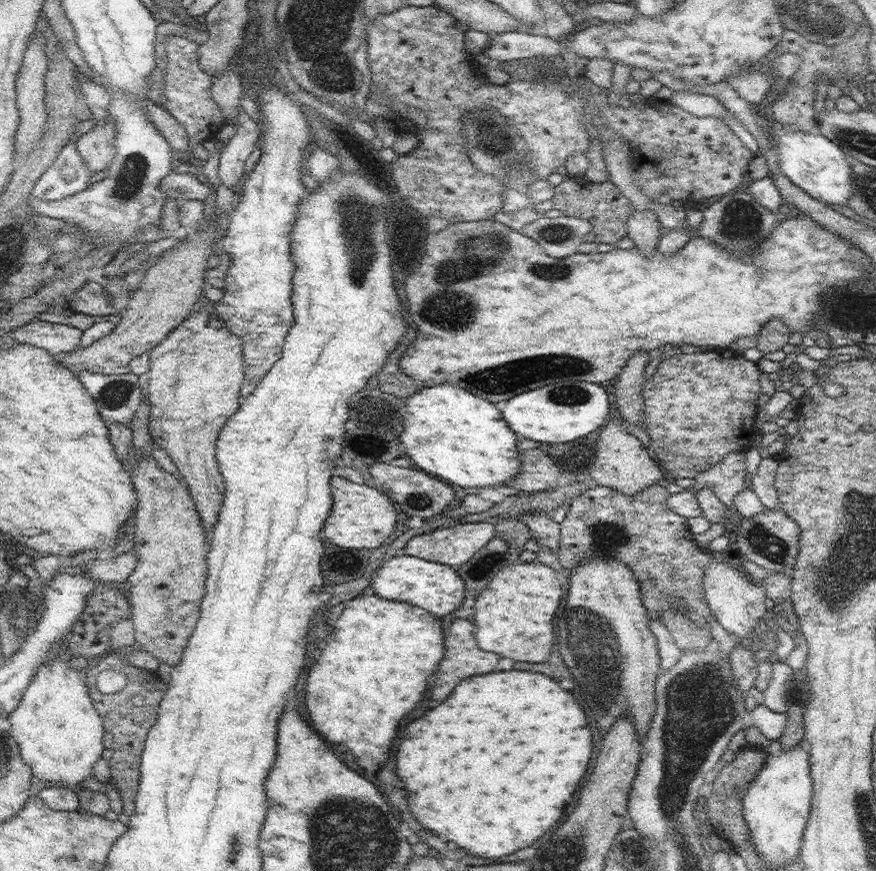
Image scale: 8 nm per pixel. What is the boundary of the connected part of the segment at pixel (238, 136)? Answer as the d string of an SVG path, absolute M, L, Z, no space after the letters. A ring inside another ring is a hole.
M243 109L235 118L235 126L236 133L223 146L219 159L219 178L229 189L244 175L246 160L254 152L261 135L261 127Z

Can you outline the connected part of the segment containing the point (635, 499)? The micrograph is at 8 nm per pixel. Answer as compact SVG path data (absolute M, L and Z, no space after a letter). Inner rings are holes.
M658 484L634 494L626 496L610 486L600 486L585 490L574 502L568 505L568 512L560 524L561 540L556 551L560 565L566 570L576 568L580 562L600 561L601 559L615 559L622 562L636 576L640 584L640 595L644 609L650 620L660 620L660 612L667 607L676 607L683 603L690 620L699 627L708 626L708 618L713 614L705 600L704 576L706 568L715 562L715 556L706 550L697 547L693 535L687 528L687 519L676 514L667 505L669 492L660 488Z

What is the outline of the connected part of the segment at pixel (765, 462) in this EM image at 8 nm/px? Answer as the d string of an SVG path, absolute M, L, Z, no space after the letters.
M764 456L756 474L752 474L750 488L756 492L758 498L763 502L765 510L775 510L780 507L778 494L775 488L775 474L778 461L772 456Z

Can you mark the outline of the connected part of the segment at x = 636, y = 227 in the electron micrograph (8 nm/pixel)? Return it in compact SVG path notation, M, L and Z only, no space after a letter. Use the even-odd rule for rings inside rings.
M632 210L630 218L628 218L628 236L634 241L635 247L642 252L644 258L652 256L654 248L657 248L658 242L660 242L663 231L664 226L654 211Z

